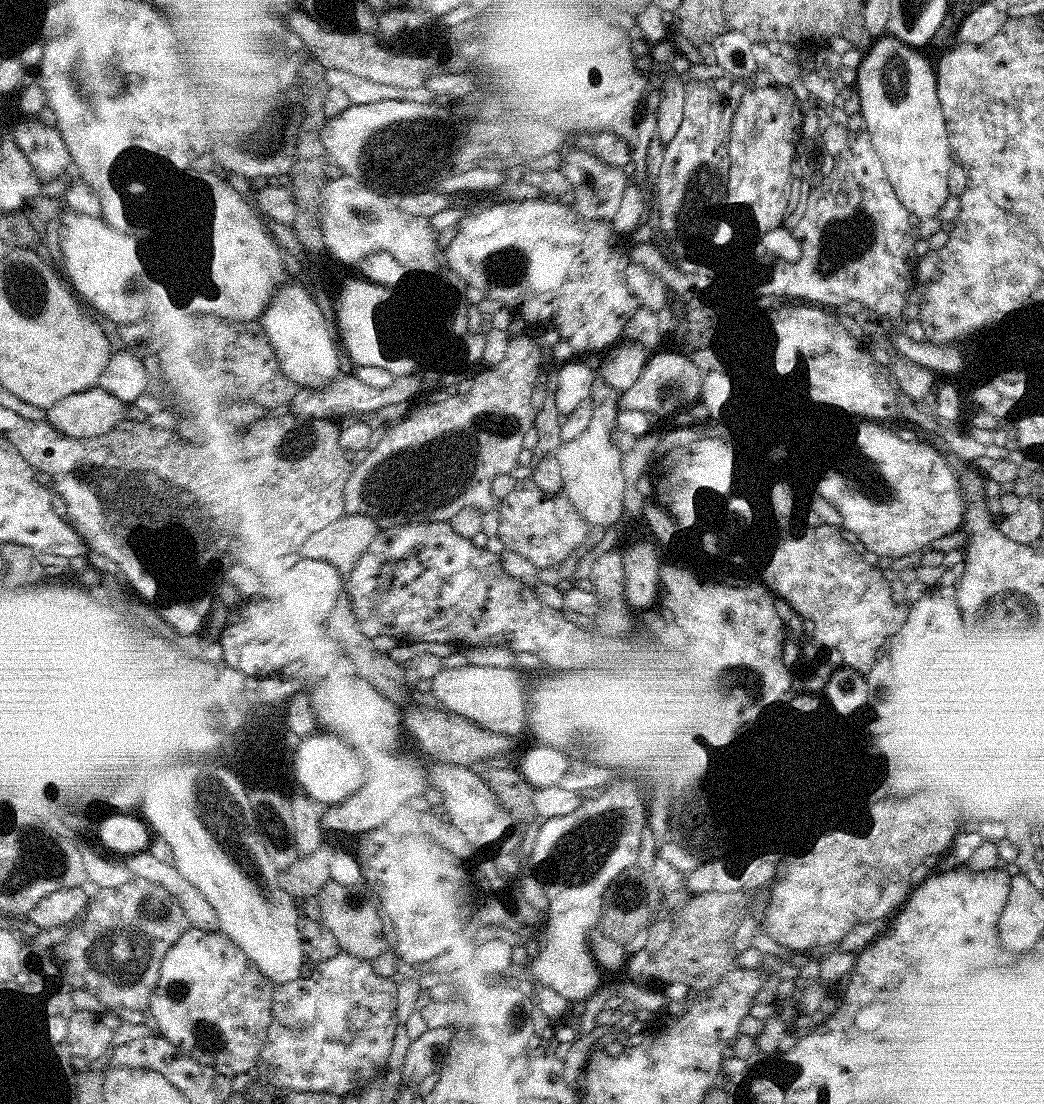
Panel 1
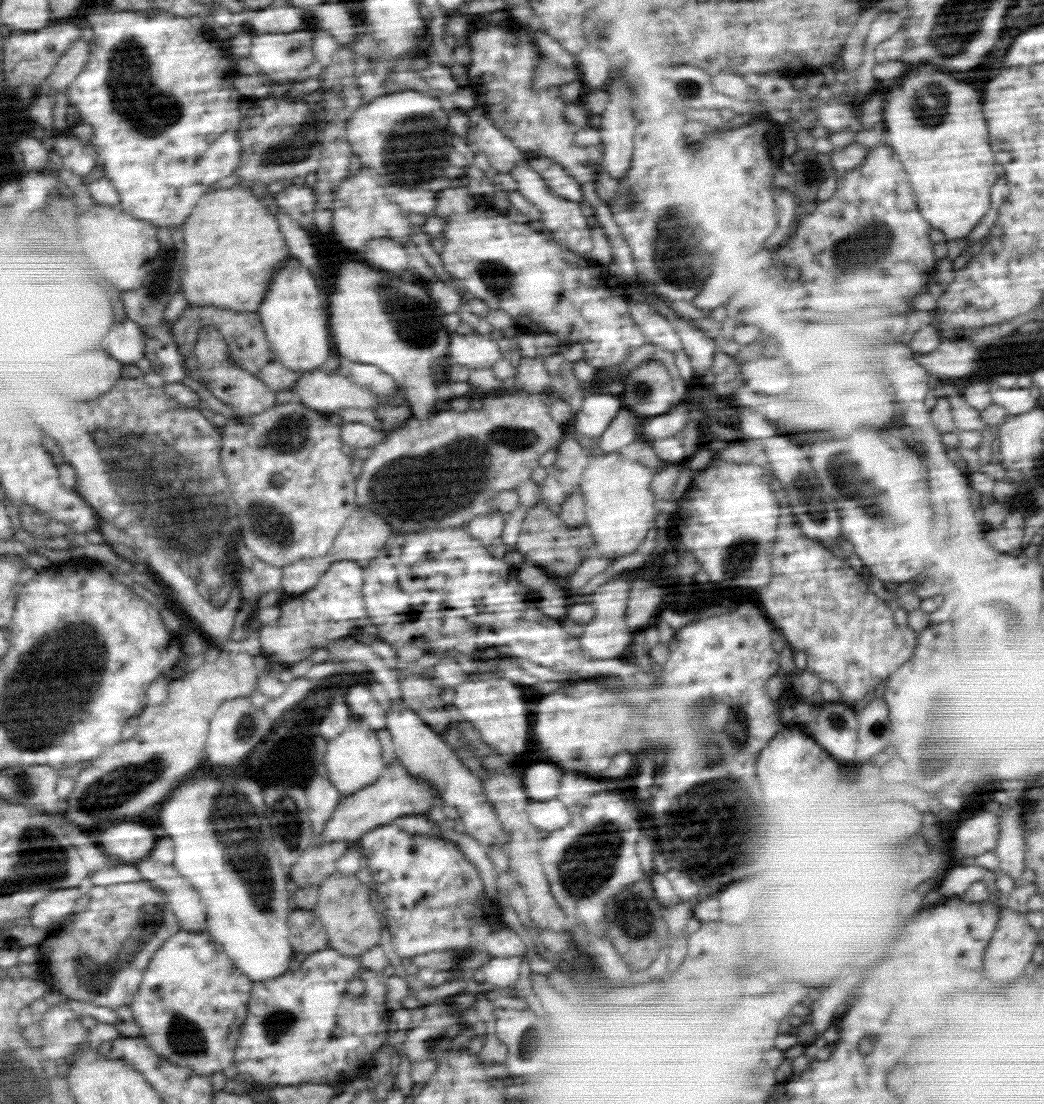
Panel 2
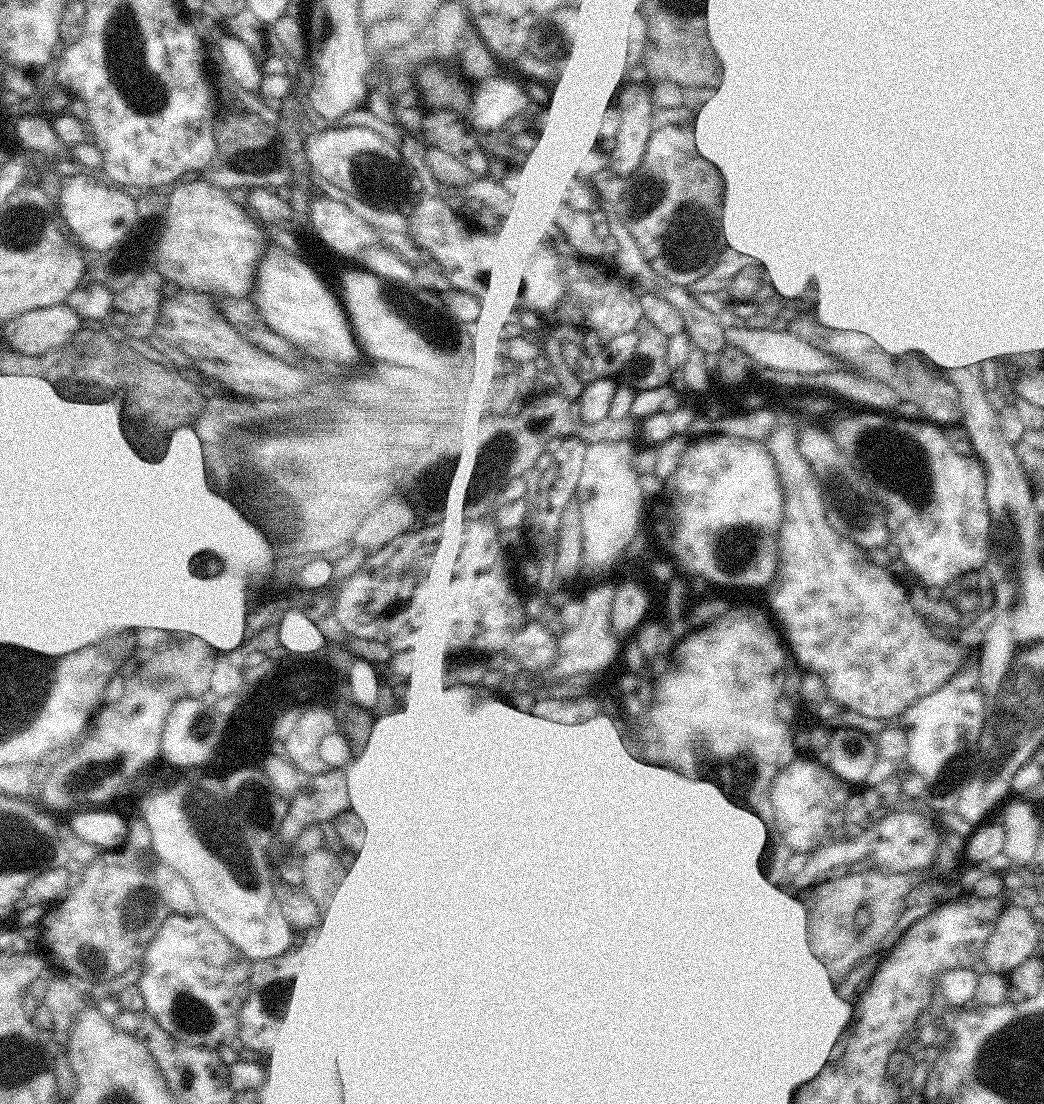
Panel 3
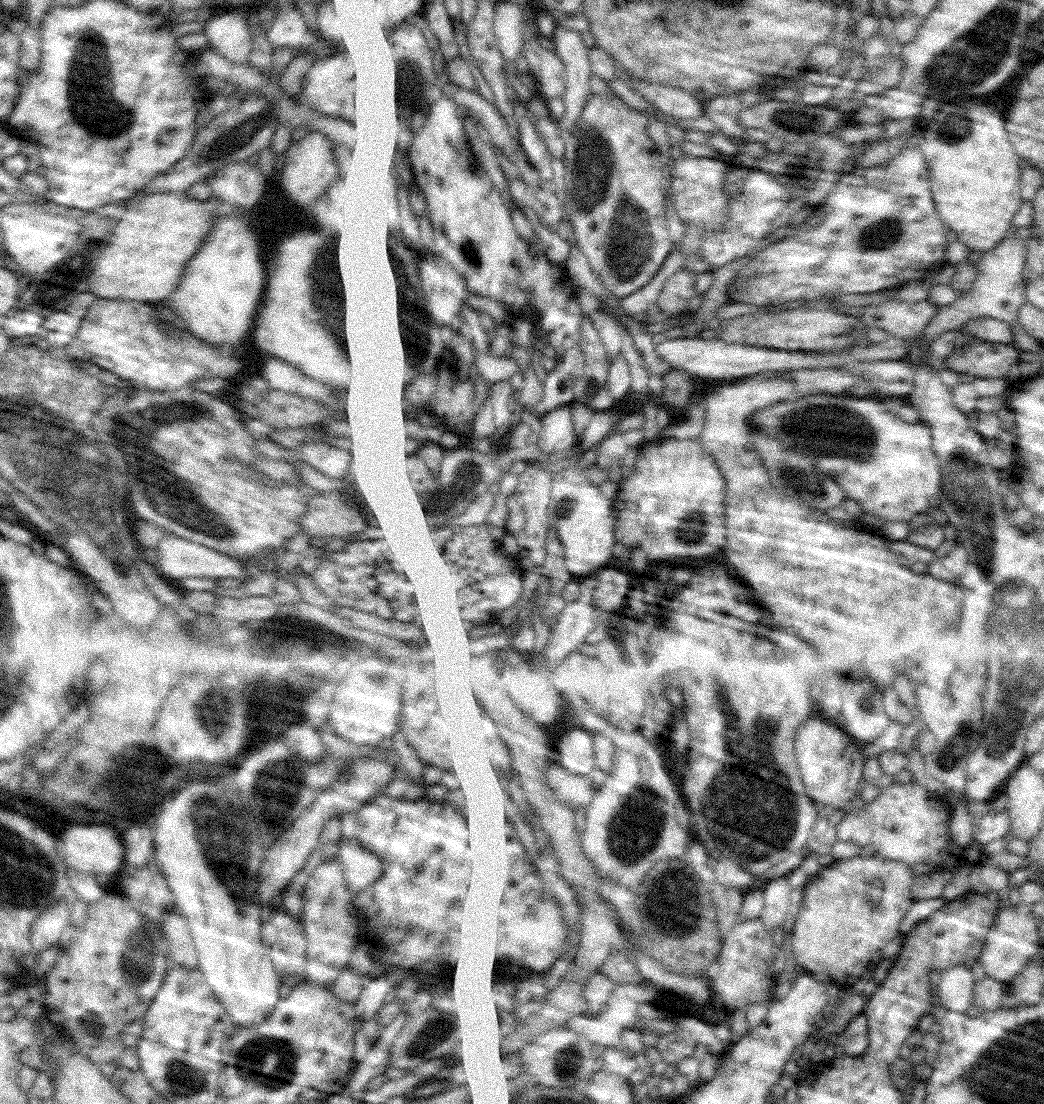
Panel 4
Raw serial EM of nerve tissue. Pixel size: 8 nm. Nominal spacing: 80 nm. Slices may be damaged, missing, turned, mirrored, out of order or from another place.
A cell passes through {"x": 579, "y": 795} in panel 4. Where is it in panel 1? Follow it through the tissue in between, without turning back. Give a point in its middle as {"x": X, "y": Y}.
{"x": 553, "y": 803}

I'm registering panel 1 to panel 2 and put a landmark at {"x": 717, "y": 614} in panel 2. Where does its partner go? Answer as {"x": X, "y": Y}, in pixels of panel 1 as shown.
{"x": 718, "y": 590}

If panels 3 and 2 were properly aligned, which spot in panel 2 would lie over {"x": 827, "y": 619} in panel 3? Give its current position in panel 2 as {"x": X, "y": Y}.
{"x": 805, "y": 605}

